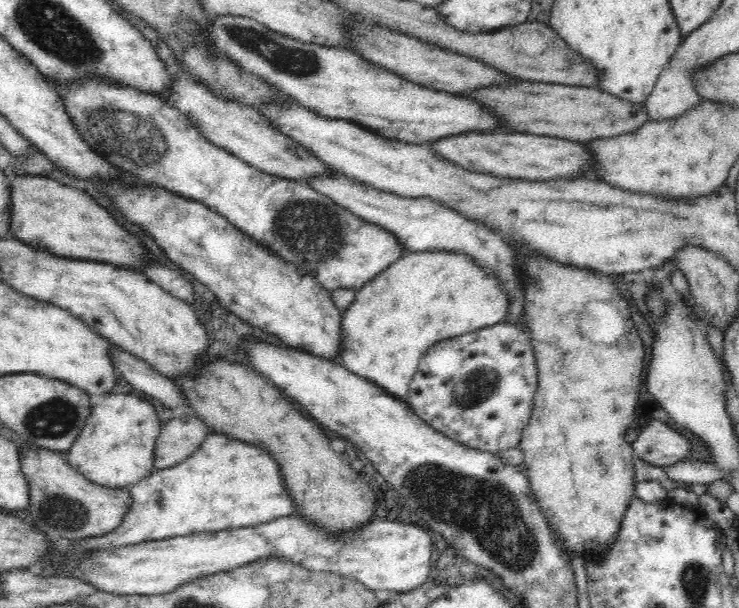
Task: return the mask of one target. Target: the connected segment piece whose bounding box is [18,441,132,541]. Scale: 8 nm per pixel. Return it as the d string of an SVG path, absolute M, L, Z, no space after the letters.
M30 443L18 445L18 459L20 471L26 477L28 484L29 514L32 514L33 524L52 540L80 540L88 536L104 536L112 532L122 522L124 515L132 506L130 491L113 490L97 486L84 478L76 469L72 468L65 456L54 450L45 449Z

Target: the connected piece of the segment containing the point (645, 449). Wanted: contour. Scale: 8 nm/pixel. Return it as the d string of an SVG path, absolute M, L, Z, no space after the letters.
M660 420L644 426L631 446L639 460L662 467L684 460L692 452L690 440Z

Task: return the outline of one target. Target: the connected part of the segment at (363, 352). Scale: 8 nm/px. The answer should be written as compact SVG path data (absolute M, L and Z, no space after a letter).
M405 251L387 270L364 283L348 308L340 314L341 348L333 359L346 370L360 376L386 393L403 401L408 398L409 384L418 370L419 360L432 346L467 332L502 323L510 300L492 274L479 268L475 262L460 253L448 251Z

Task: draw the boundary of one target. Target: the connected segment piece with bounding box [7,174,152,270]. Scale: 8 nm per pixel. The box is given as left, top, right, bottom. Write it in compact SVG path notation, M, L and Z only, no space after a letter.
M18 174L10 182L10 200L11 218L7 237L12 240L58 257L109 262L132 270L152 262L152 256L142 248L138 238L126 232L126 228L118 224L104 206L78 188L58 184L52 178Z

